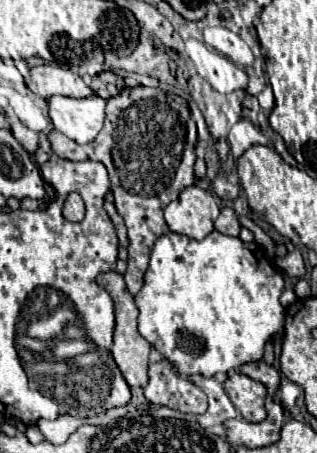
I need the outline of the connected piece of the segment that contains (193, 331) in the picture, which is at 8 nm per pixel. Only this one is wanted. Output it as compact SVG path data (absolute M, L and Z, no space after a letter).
M219 231L209 233L203 241L167 233L155 241L145 283L135 295L139 307L139 333L177 367L181 377L193 373L205 377L221 371L227 373L245 363L263 359L263 347L269 337L283 331L285 309L279 303L283 289L283 273L257 243L243 243L239 237L229 237Z

